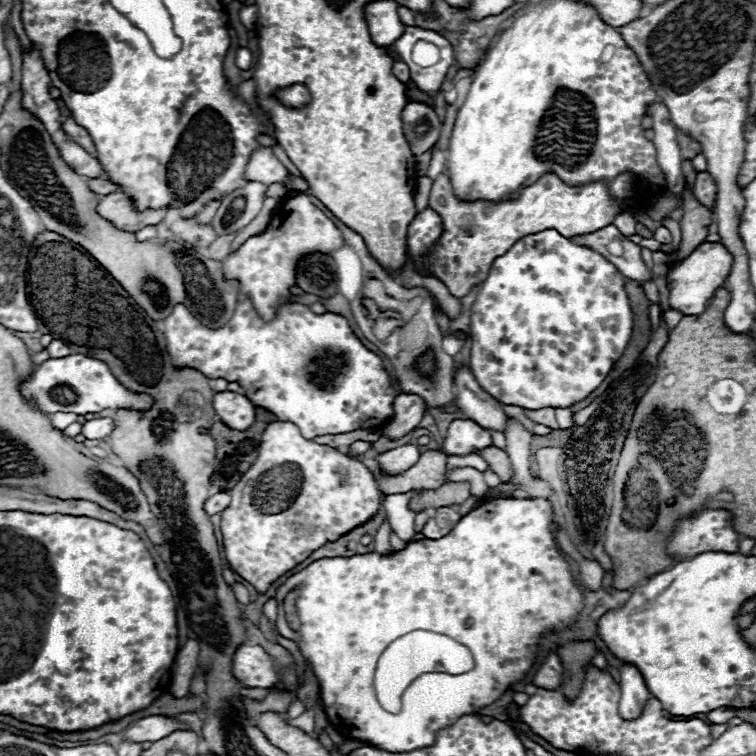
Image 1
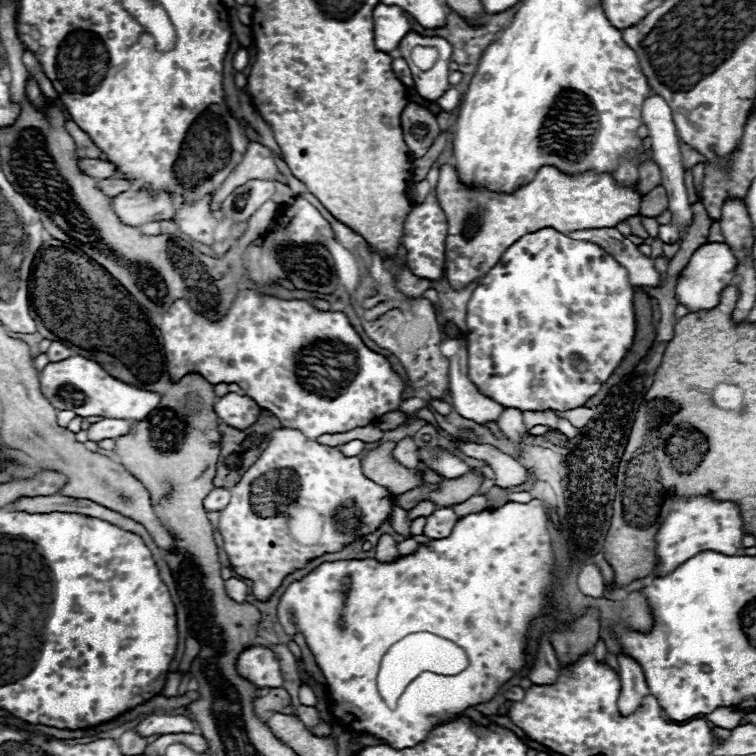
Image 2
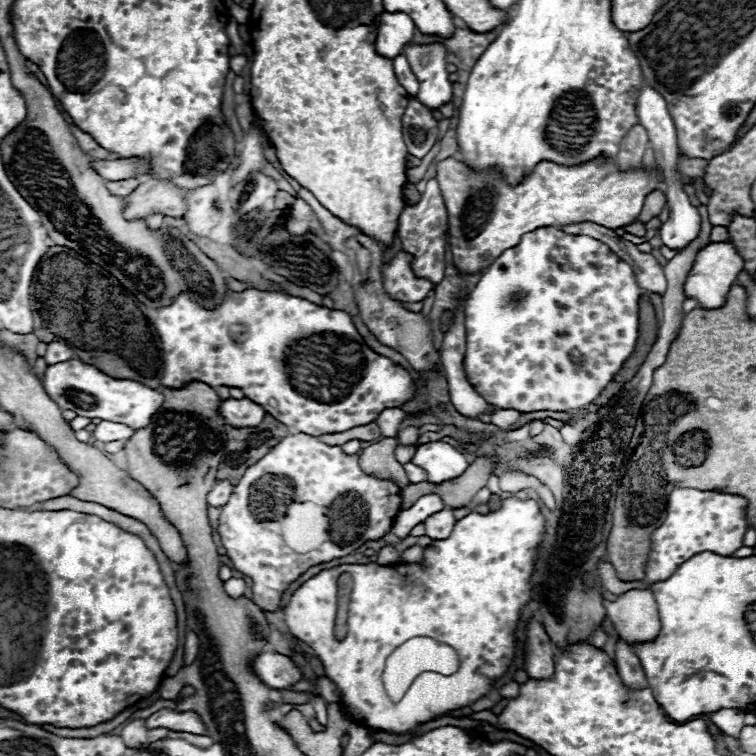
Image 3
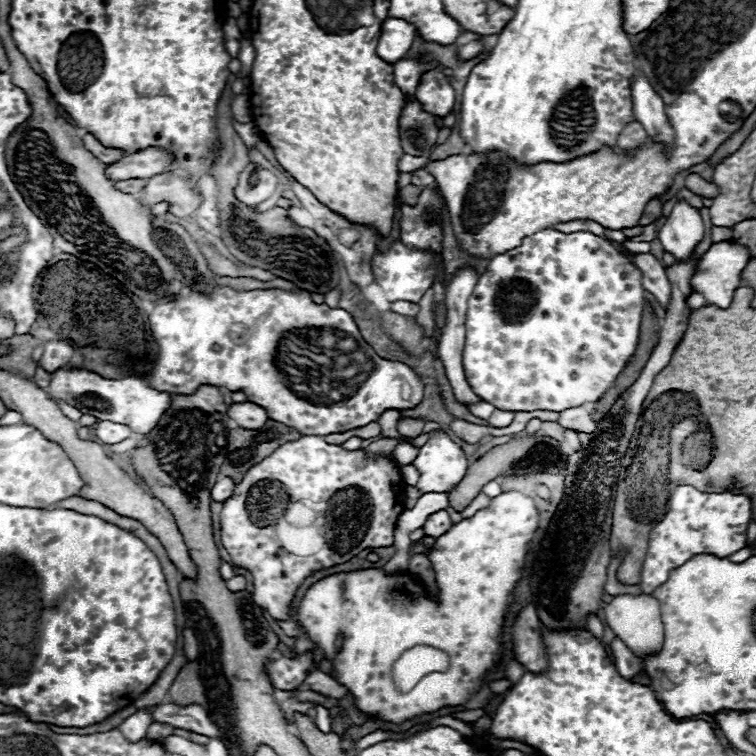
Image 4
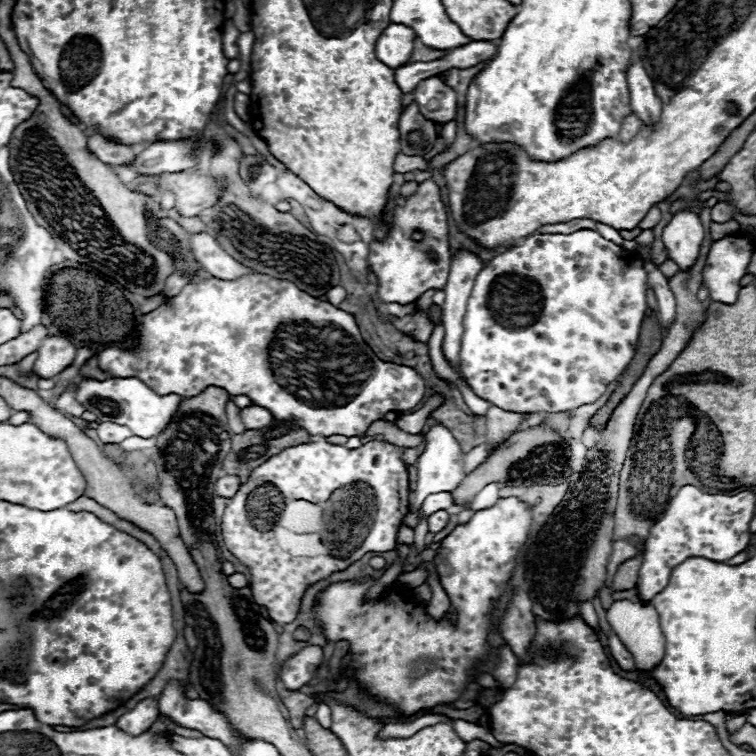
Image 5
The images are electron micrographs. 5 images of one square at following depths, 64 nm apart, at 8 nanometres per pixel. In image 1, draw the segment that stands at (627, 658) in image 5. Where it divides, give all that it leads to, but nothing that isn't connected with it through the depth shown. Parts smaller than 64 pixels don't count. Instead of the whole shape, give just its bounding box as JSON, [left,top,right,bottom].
[618,664,652,720]

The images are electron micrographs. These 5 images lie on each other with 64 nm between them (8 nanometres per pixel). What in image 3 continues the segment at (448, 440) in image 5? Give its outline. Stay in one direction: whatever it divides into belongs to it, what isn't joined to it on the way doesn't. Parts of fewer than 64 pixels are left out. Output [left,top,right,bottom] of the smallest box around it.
[412,442,468,484]

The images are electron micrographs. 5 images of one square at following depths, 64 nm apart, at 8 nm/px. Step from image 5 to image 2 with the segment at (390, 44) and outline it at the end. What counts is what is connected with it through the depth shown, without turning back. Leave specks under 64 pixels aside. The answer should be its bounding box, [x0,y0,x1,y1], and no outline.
[372,4,410,52]

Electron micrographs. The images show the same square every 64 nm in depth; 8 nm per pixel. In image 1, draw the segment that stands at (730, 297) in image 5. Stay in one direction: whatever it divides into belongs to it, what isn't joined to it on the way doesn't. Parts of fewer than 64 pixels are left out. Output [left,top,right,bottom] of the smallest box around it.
[666,242,732,316]

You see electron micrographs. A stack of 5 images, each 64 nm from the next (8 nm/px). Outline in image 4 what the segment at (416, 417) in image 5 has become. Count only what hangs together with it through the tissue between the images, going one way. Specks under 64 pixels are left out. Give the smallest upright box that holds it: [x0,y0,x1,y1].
[398,418,424,440]

